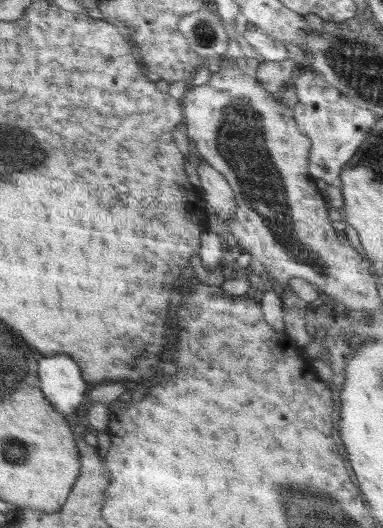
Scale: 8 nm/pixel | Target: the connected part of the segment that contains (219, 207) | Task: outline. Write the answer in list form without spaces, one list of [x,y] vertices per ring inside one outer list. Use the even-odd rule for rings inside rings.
[[[208,164],[198,166],[198,176],[200,176],[200,190],[205,195],[204,203],[210,204],[216,210],[216,216],[227,224],[232,221],[232,215],[236,208],[234,191],[224,180],[221,172],[210,168]]]

